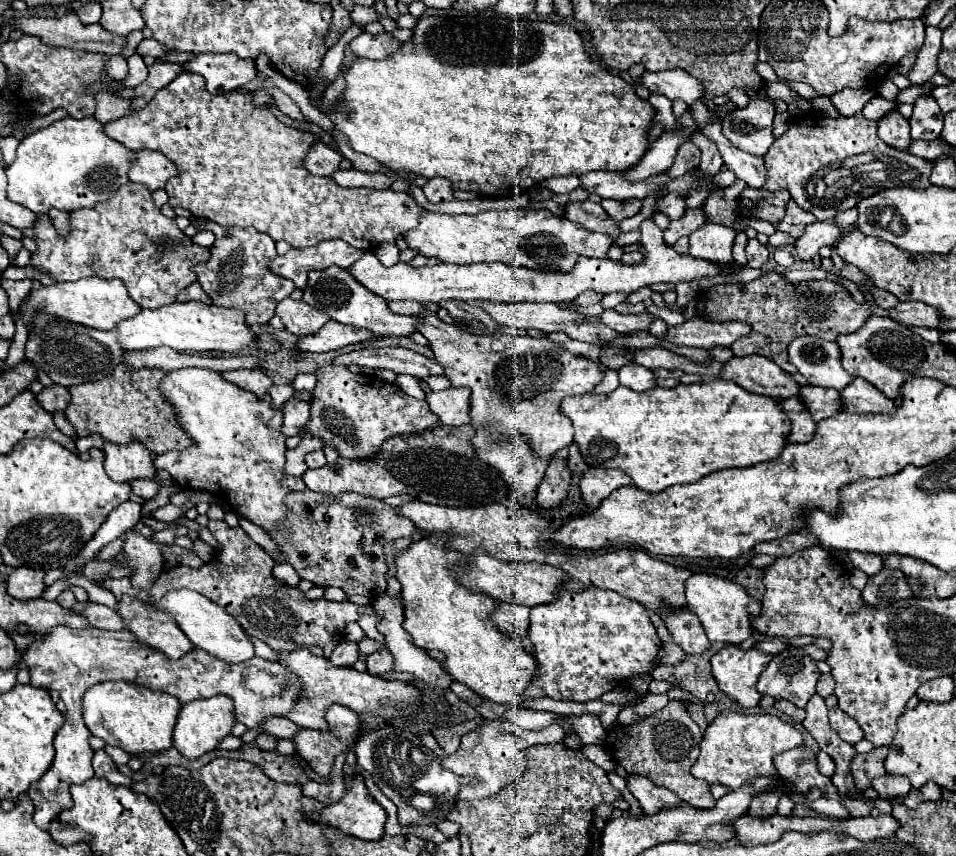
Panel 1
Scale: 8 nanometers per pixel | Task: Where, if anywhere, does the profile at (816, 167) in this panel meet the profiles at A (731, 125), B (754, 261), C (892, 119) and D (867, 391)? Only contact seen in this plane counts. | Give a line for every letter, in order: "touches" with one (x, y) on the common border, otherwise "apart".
A: touches (769, 147)
B: apart
C: touches (887, 143)
D: apart

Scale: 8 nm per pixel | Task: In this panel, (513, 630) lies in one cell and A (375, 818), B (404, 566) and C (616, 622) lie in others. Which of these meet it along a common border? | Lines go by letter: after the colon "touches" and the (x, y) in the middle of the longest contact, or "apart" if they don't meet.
A: apart
B: touches (506, 633)
C: touches (527, 633)

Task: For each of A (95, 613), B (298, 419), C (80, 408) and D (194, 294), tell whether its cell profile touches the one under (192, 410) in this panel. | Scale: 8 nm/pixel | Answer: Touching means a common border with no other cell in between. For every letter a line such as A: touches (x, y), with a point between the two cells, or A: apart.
A: apart
B: touches (281, 423)
C: touches (179, 421)
D: apart

